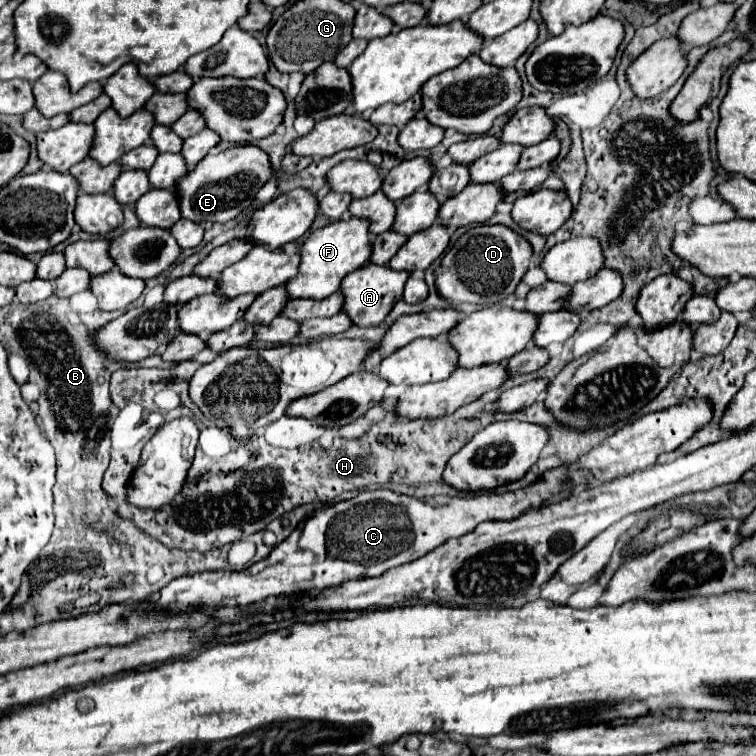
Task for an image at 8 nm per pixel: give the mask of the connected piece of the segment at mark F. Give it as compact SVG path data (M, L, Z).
M348 217L312 231L300 245L298 275L284 283L288 299L324 299L338 291L340 281L368 263L372 253L372 241L368 233L368 221Z

